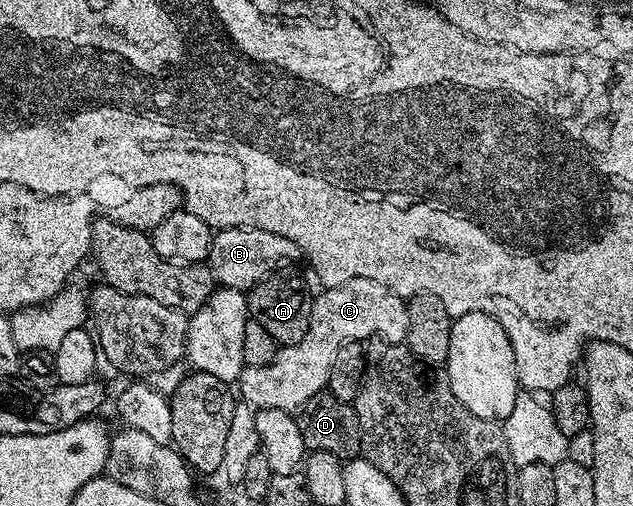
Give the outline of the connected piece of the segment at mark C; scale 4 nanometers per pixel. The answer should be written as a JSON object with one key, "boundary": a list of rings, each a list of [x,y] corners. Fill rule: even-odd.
{"boundary":[[[355,278],[354,280],[348,280],[343,282],[339,286],[334,288],[325,288],[321,290],[321,293],[316,293],[315,299],[312,301],[310,310],[309,310],[309,325],[307,326],[307,334],[303,334],[303,338],[299,338],[299,342],[294,344],[287,344],[281,347],[278,347],[275,358],[271,358],[271,362],[267,362],[267,366],[246,366],[242,368],[241,374],[239,377],[239,385],[241,384],[241,392],[239,388],[239,396],[244,403],[251,405],[255,410],[260,410],[263,408],[274,408],[275,410],[283,410],[284,412],[293,414],[298,410],[305,407],[305,403],[311,399],[312,396],[318,396],[320,392],[326,391],[327,385],[329,383],[329,375],[331,374],[331,366],[335,362],[335,354],[339,354],[339,350],[343,346],[348,344],[355,344],[358,342],[364,342],[371,340],[377,337],[380,337],[382,340],[391,342],[392,344],[400,344],[405,339],[407,334],[407,303],[402,297],[396,296],[390,288],[383,286],[379,282],[375,282],[371,278]]]}

